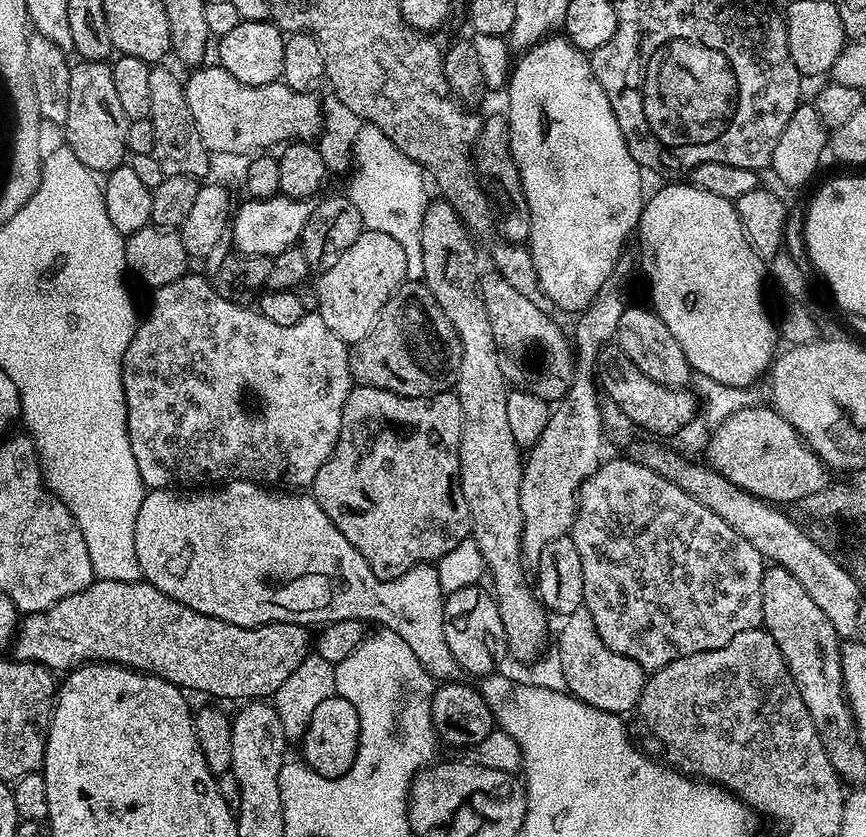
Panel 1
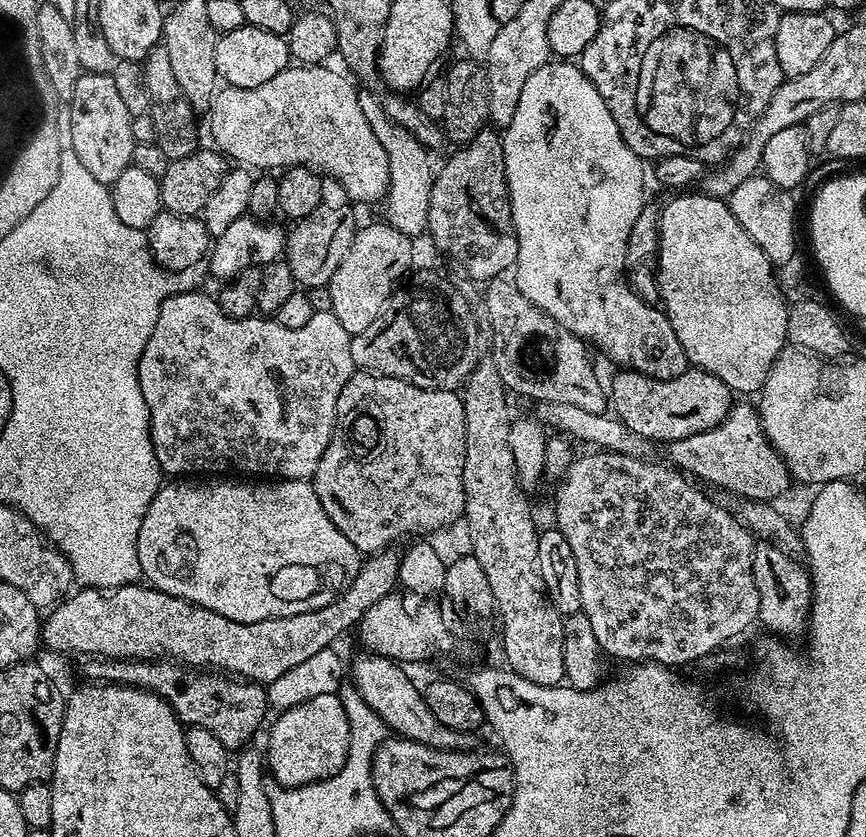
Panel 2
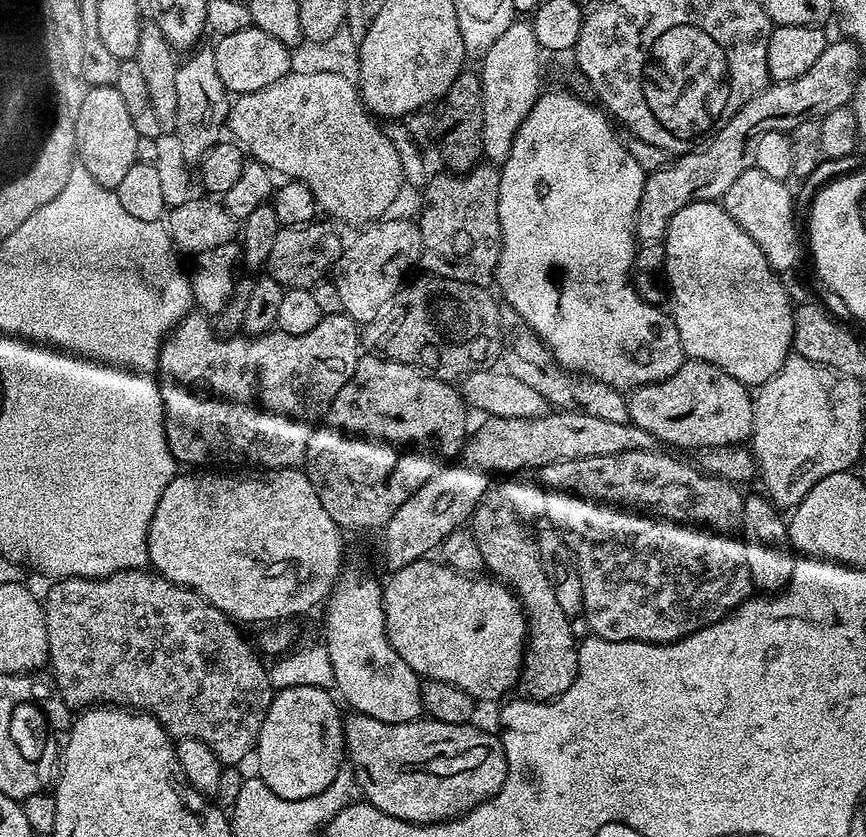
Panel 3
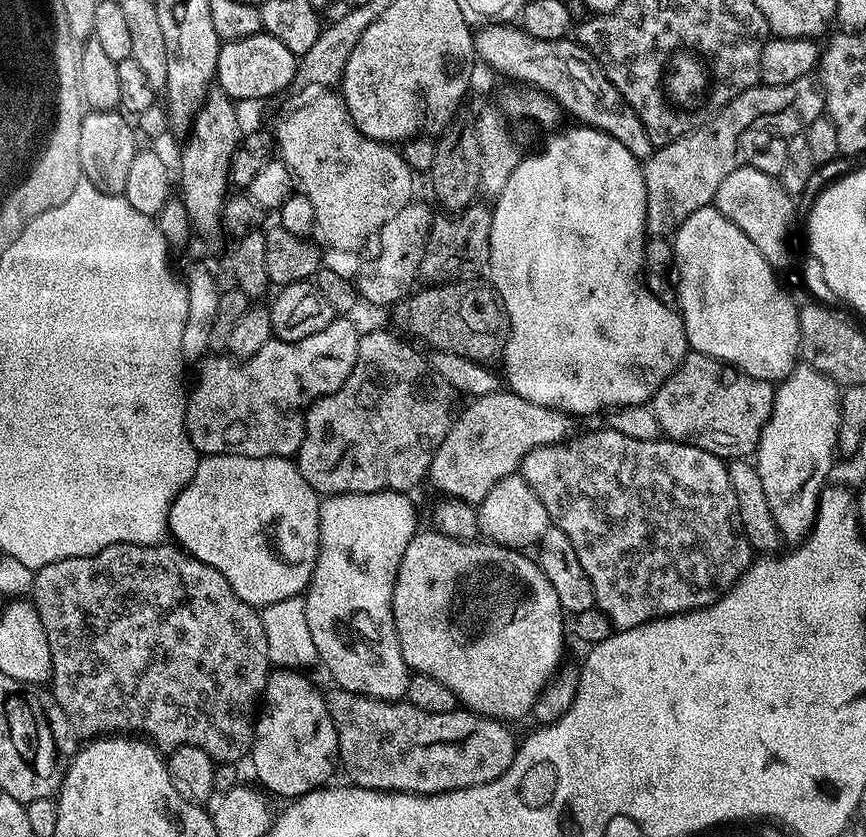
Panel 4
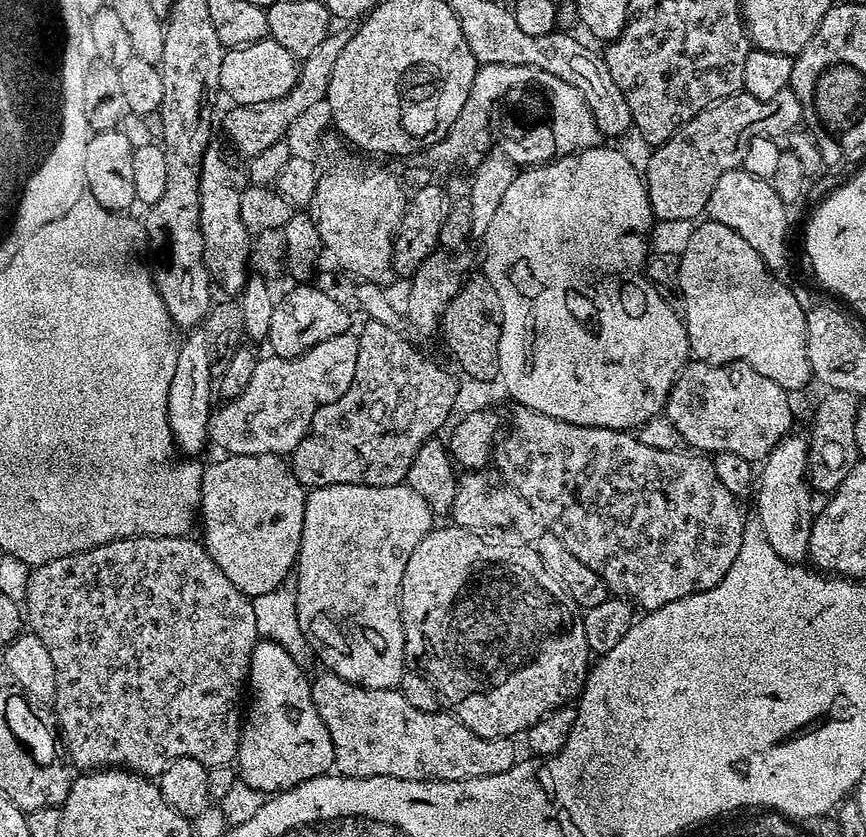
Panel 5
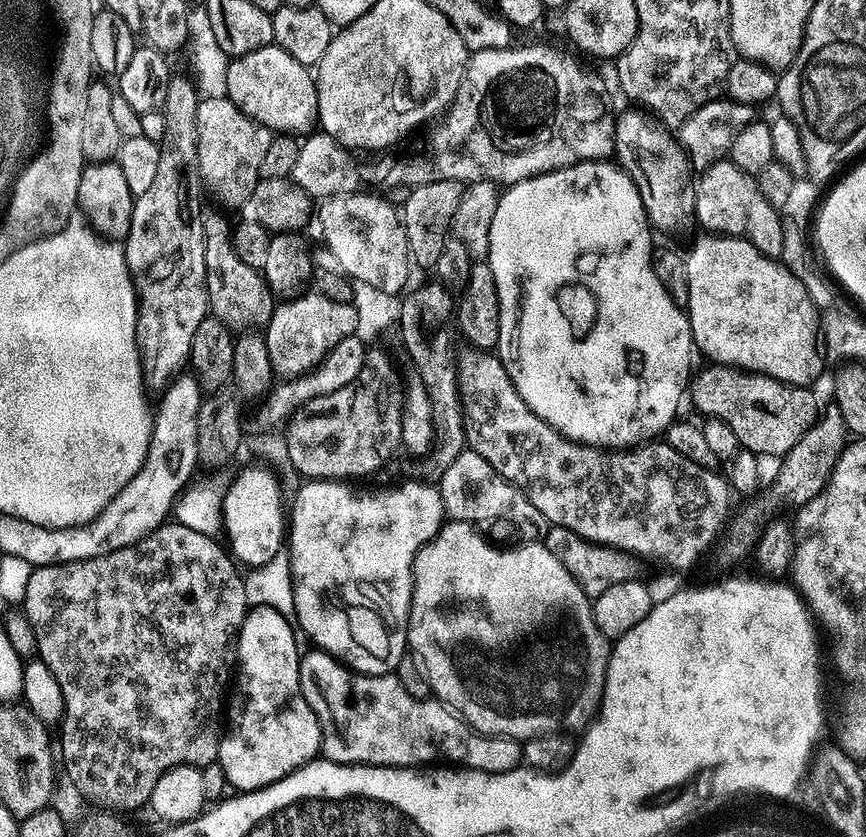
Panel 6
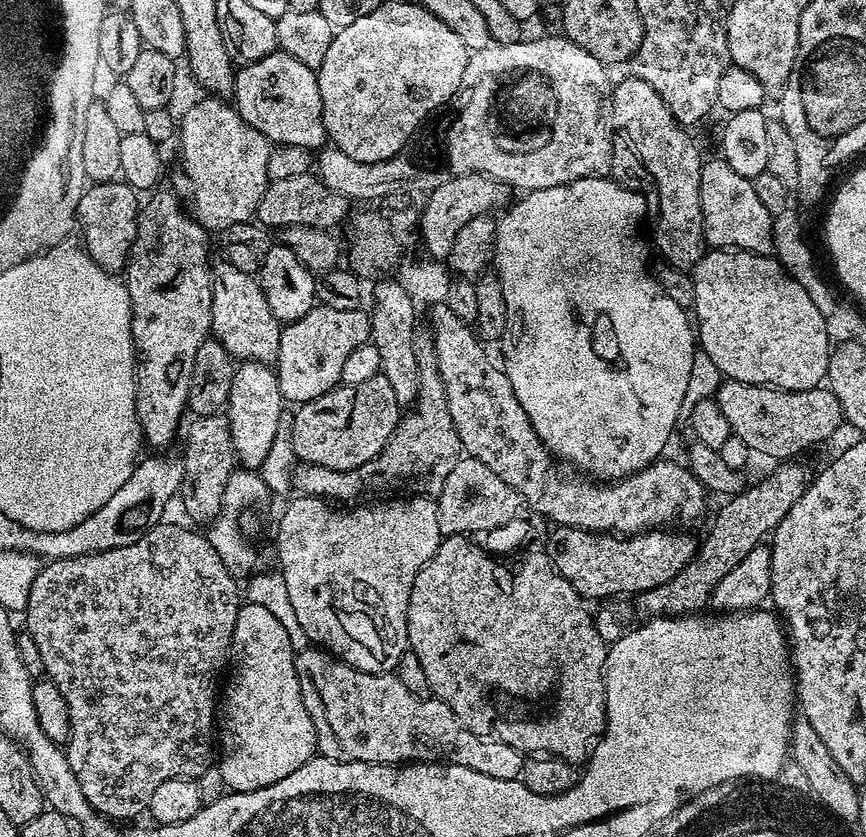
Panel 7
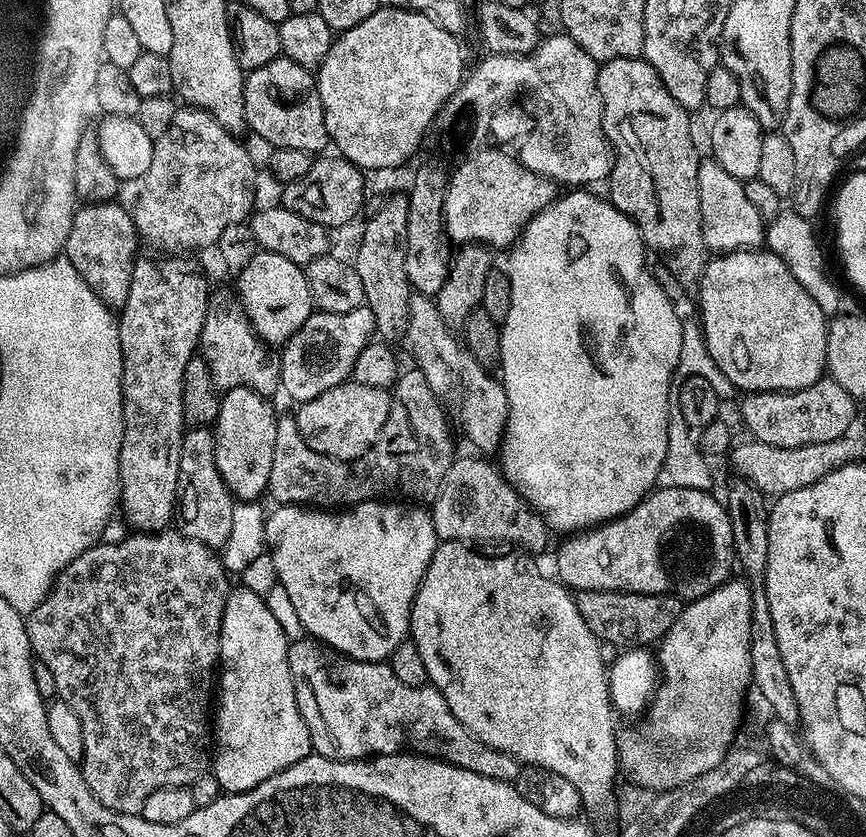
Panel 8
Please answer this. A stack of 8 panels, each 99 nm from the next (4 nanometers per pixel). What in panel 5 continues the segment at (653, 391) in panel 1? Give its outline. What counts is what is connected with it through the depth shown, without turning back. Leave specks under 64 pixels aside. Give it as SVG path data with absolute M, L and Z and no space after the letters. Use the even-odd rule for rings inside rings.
M692 358L672 383L666 414L678 426L685 445L708 454L733 452L749 462L760 462L793 431L788 396L789 389L748 364L707 364Z

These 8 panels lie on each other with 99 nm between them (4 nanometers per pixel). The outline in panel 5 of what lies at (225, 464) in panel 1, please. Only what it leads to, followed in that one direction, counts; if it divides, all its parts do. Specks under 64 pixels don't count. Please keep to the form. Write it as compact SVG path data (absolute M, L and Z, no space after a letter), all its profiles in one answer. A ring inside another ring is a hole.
M346 331L334 338L326 338L326 342L318 342L318 346L306 350L301 356L265 356L265 360L264 357L257 359L254 374L250 374L250 382L246 382L242 394L221 403L221 408L219 405L209 419L211 443L225 448L223 451L229 456L270 454L287 457L292 453L308 435L308 428L318 409L342 398L342 394L350 390L350 382L354 382L354 366L358 366L358 342L351 331Z

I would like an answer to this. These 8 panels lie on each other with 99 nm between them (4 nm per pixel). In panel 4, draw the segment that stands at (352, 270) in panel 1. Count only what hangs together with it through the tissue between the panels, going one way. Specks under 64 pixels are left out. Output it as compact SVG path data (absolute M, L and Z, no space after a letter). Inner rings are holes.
M413 202L398 210L398 214L380 228L374 237L376 253L354 275L355 289L363 303L365 300L368 304L392 304L409 295L412 279L420 276L422 254L426 250L433 219L434 212L426 205Z

